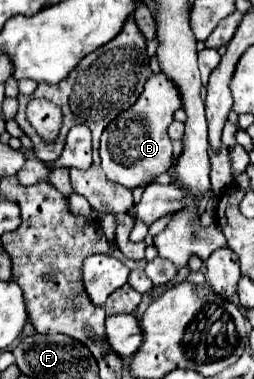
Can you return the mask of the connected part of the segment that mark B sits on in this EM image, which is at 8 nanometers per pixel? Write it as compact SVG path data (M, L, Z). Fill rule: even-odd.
M151 74L145 90L141 92L139 100L133 104L131 110L123 112L127 120L131 120L129 138L123 140L121 134L113 134L117 130L117 120L103 132L101 136L101 166L111 182L117 182L125 188L149 186L157 176L169 172L173 168L173 146L167 134L167 126L173 122L173 114L181 108L181 94L175 84L167 78L167 74ZM127 146L127 152L123 150Z

